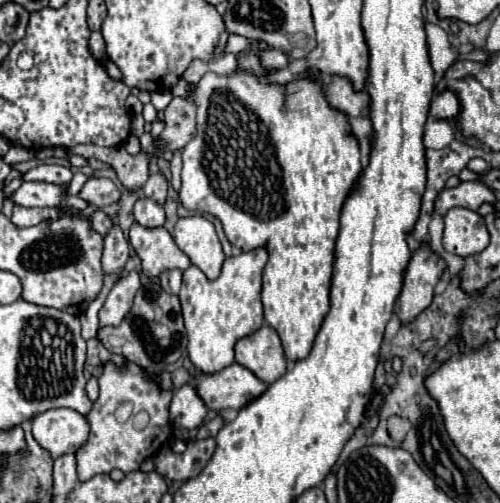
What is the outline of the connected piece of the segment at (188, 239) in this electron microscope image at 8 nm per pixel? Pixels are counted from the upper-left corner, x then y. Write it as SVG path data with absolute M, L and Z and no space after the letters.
M202 215L178 219L174 227L174 241L210 281L218 277L224 263L224 251L214 225L208 219Z

